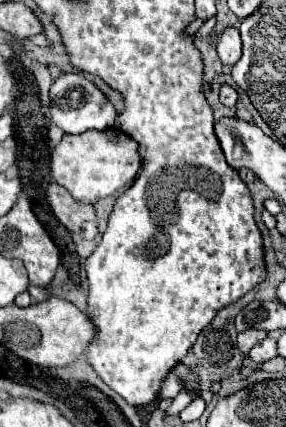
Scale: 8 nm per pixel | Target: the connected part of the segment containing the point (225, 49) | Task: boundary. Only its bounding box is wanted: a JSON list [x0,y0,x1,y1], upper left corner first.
[218,26,242,64]

